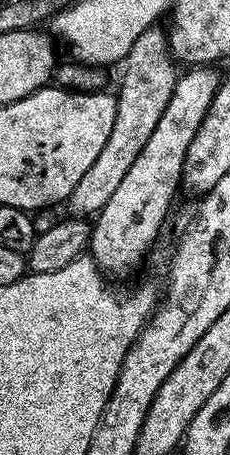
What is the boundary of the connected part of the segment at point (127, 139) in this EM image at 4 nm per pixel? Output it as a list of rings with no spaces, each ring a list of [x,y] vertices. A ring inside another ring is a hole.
[[[158,28],[144,29],[141,35],[135,37],[133,47],[127,52],[125,64],[122,66],[123,82],[119,85],[119,94],[117,93],[119,114],[113,124],[111,137],[101,151],[97,163],[93,163],[85,179],[81,179],[81,183],[71,189],[71,194],[65,199],[65,209],[76,218],[98,215],[105,203],[109,203],[113,191],[117,191],[121,184],[121,178],[128,173],[129,167],[133,167],[133,159],[141,155],[141,147],[145,147],[149,135],[153,135],[153,127],[157,127],[161,114],[173,95],[177,80],[177,62],[167,48],[166,32]]]

